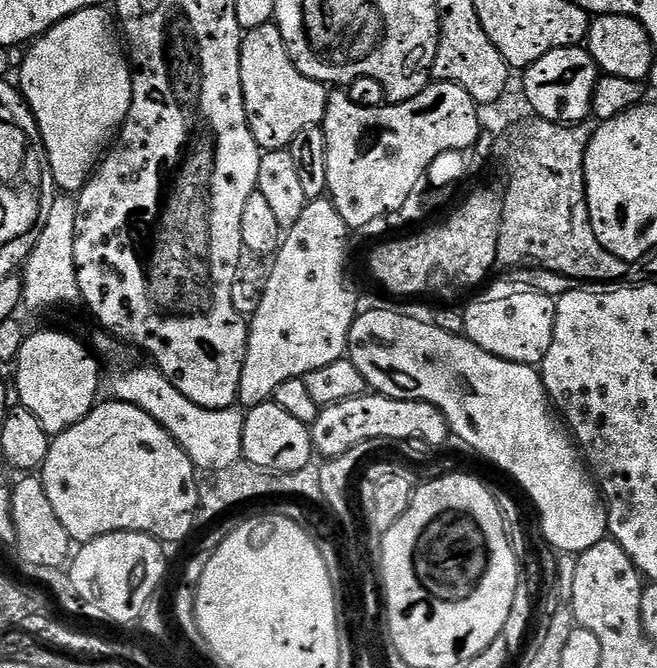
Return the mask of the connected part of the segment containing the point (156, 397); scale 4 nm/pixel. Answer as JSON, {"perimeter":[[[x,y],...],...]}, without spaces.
{"perimeter":[[[132,368],[112,380],[111,399],[121,400],[127,404],[137,404],[154,422],[158,422],[168,433],[178,441],[182,441],[184,453],[190,457],[197,469],[211,474],[218,470],[226,470],[226,466],[241,463],[242,430],[244,429],[245,413],[230,408],[203,408],[197,404],[180,409],[182,397],[179,390],[161,374],[159,368]]]}

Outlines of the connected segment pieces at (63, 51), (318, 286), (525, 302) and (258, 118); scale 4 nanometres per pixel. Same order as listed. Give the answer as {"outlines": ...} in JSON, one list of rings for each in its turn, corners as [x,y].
{"outlines":[[[[107,7],[83,8],[74,14],[70,14],[62,22],[58,22],[50,31],[45,32],[27,49],[28,53],[24,56],[24,61],[20,64],[20,84],[19,91],[22,93],[24,103],[34,114],[36,124],[42,134],[44,149],[50,162],[50,170],[54,174],[54,182],[57,189],[64,194],[79,194],[88,184],[88,178],[96,171],[102,157],[109,151],[110,145],[115,141],[119,131],[124,126],[124,119],[128,116],[128,111],[132,105],[132,69],[129,57],[126,55],[125,45],[118,35],[118,24],[114,19],[113,13],[106,10]]],[[[327,198],[308,201],[298,222],[294,222],[294,226],[283,233],[280,246],[271,261],[272,269],[268,272],[264,293],[248,324],[246,362],[242,366],[242,382],[238,386],[238,404],[241,409],[269,403],[282,382],[299,380],[310,374],[310,370],[322,370],[322,366],[330,366],[330,362],[345,359],[352,330],[358,320],[356,296],[344,273],[344,267],[348,264],[348,235],[348,223]]],[[[512,290],[505,296],[496,296],[493,300],[476,300],[468,309],[463,309],[464,318],[463,335],[472,344],[477,344],[482,350],[494,354],[503,360],[539,366],[544,363],[546,350],[550,350],[550,342],[554,338],[556,325],[556,300],[546,294],[527,291]]],[[[276,23],[263,24],[243,33],[240,73],[250,134],[254,134],[254,142],[258,142],[264,152],[287,149],[302,130],[323,125],[329,89],[317,80],[306,78],[298,66],[294,66]]]]}

